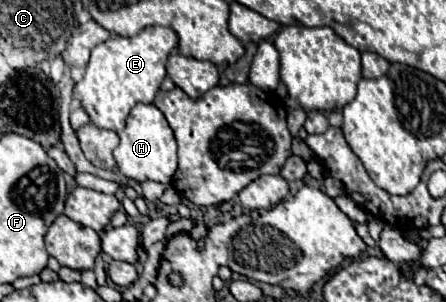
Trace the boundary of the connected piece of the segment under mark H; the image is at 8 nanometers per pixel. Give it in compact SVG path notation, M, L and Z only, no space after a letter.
M136 104L126 120L126 128L118 136L120 136L120 144L114 150L114 158L120 172L126 178L132 178L138 182L152 180L162 184L168 184L172 180L178 168L176 140L164 114L154 104Z

